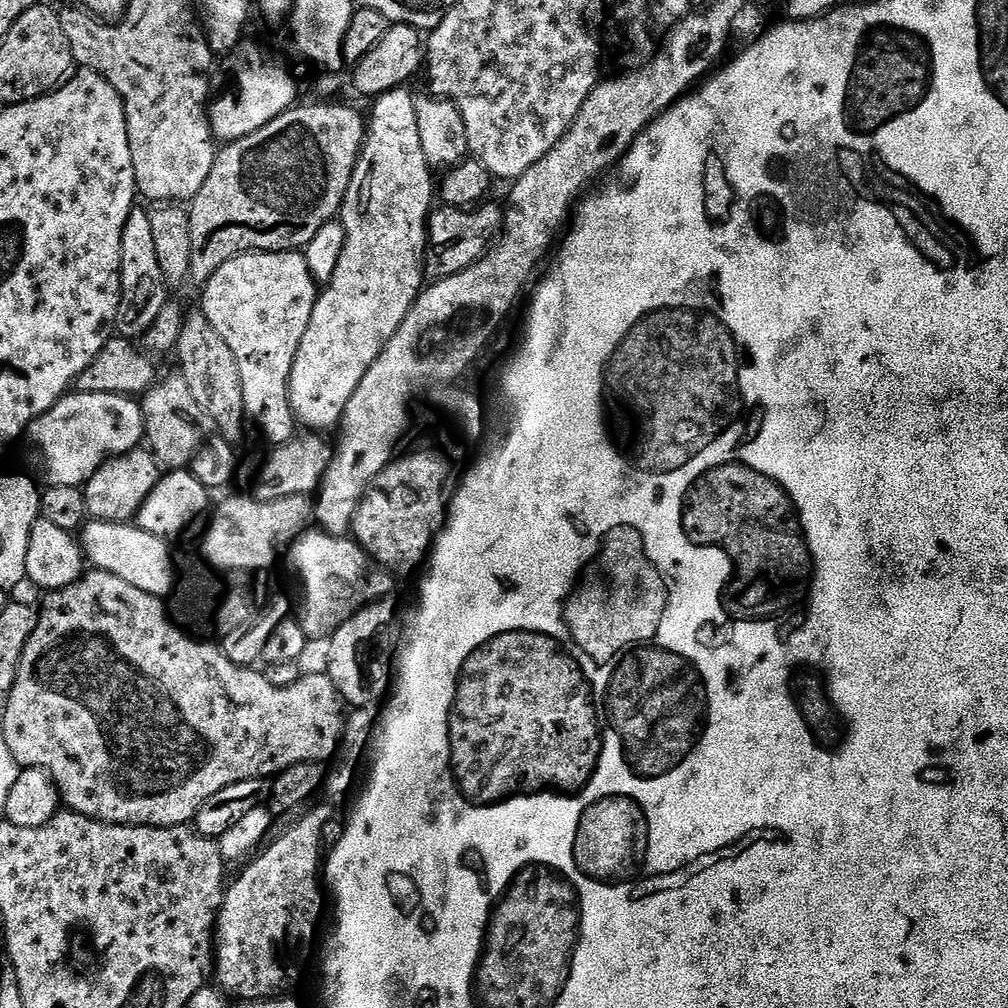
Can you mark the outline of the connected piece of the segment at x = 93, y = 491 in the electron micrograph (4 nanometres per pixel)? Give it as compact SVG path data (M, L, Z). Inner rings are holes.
M143 447L134 448L131 452L112 457L88 479L87 484L83 485L82 491L86 498L86 510L89 517L93 520L105 520L119 524L135 521L142 502L146 502L150 490L154 490L161 475L160 465L157 464L151 451Z

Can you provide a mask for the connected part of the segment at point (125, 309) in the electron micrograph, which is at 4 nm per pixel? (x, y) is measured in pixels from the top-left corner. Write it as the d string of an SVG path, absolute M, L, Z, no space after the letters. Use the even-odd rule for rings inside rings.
M133 207L130 218L122 230L122 270L120 271L120 305L114 325L115 331L123 339L139 341L150 330L154 318L162 306L170 299L170 288L158 266L158 253L154 246L154 233L150 227L149 209Z

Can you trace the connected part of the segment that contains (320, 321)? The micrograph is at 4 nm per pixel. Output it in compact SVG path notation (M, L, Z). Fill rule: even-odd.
M407 87L395 88L389 92L384 92L381 96L375 97L371 101L372 113L366 116L366 131L364 133L364 145L360 151L358 162L352 171L350 186L344 195L344 205L340 207L338 213L338 222L344 228L344 245L342 246L342 258L338 258L338 266L334 270L334 278L317 295L316 305L310 314L310 326L306 326L306 334L302 334L302 342L298 346L298 354L294 358L294 366L290 370L290 382L288 383L288 393L290 394L290 406L292 412L296 415L297 421L304 424L305 429L311 430L316 434L327 433L327 428L335 429L340 423L346 410L346 402L350 402L350 394L358 390L358 382L362 382L366 370L378 358L378 354L390 342L390 338L402 326L406 314L414 306L414 302L420 297L422 289L426 284L424 275L424 257L428 246L428 218L433 211L432 196L434 200L434 169L429 164L426 154L422 154L422 138L418 138L418 114L416 113L417 97L408 93Z

